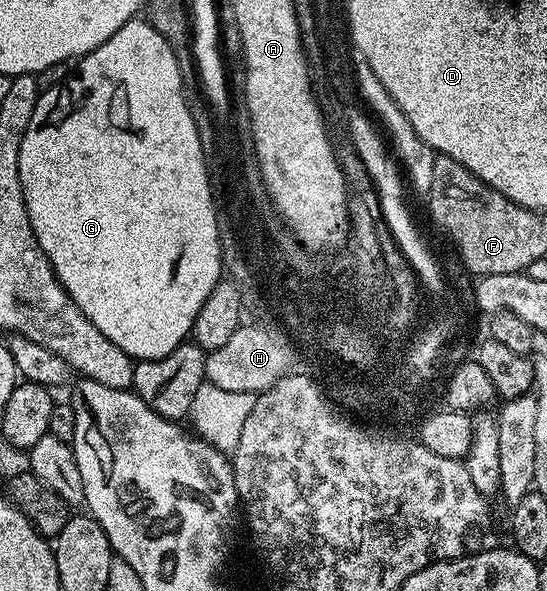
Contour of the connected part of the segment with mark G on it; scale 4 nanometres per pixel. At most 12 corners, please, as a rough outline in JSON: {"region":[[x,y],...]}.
{"region":[[128,21],[20,142],[36,242],[135,361],[193,333],[220,216],[172,46]]}

